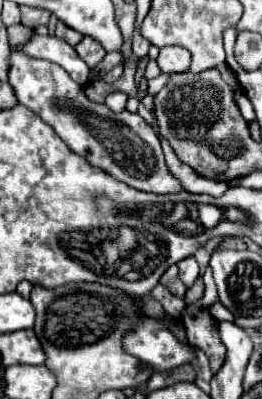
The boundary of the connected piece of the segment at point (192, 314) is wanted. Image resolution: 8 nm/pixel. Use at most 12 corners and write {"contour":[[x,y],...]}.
{"contour":[[212,270],[204,296],[182,312],[188,342],[206,352],[212,374],[226,360],[208,306],[218,300]]}

